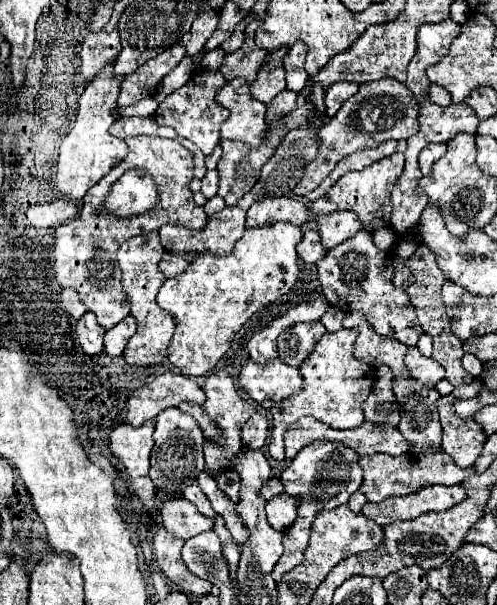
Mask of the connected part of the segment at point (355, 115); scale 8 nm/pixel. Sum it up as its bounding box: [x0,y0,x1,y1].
[293,77,419,197]

